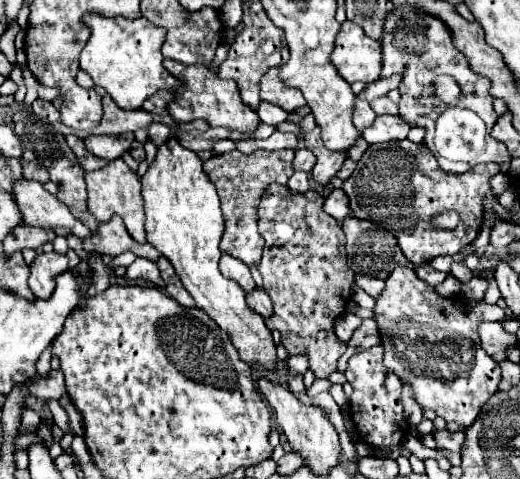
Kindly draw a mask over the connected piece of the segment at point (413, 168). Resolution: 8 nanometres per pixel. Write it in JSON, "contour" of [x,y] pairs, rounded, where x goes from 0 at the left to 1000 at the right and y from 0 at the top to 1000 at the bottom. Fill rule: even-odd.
{"contour":[[[779,288],[779,292],[756,292],[756,296],[740,296],[740,301],[713,301],[702,313],[702,322],[694,326],[694,334],[687,338],[683,359],[660,380],[660,397],[675,418],[675,451],[733,468],[740,480],[760,489],[783,543],[790,543],[794,551],[821,551],[837,534],[879,530],[883,522],[890,522],[917,497],[917,489],[925,480],[925,463],[929,463],[929,418],[933,418],[937,401],[944,397],[940,376],[956,359],[960,359],[960,342],[921,342],[894,363],[863,363],[844,351],[833,317],[817,301],[798,301]],[[863,434],[883,443],[883,451],[887,451],[883,476],[875,476],[867,484],[833,480],[829,463],[825,463],[829,447],[863,438]]]}

